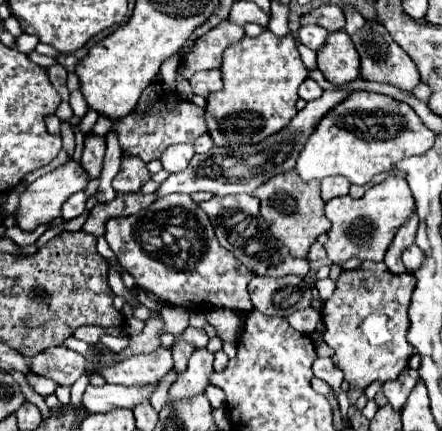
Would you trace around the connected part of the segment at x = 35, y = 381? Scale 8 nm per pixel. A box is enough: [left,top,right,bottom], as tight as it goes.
[27,373,57,395]

